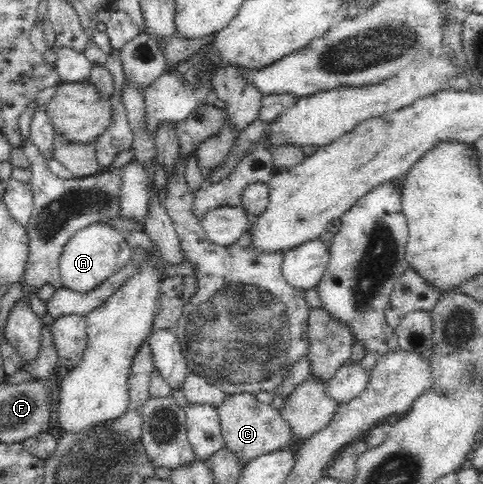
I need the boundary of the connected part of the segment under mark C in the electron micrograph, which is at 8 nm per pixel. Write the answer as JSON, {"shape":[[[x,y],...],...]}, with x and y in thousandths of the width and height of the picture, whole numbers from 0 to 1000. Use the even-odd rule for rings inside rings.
{"shape":[[[470,812],[466,826],[447,845],[455,860],[460,903],[468,921],[487,936],[487,942],[507,955],[540,938],[582,930],[594,921],[613,921],[621,913],[613,901],[605,899],[609,888],[588,866],[582,849],[571,841],[540,833],[524,812]]]}

